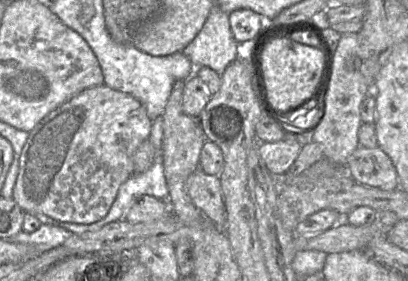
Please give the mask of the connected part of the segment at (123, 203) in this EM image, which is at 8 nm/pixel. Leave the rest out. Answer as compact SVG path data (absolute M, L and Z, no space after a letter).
M159 117L152 121L151 132L148 140L154 147L155 156L152 165L150 168L143 173L133 173L125 182L121 184L119 187L117 196L111 205L108 213L97 222L90 224L81 224L81 223L72 223L72 222L63 222L53 218L48 217L43 213L35 214L35 216L39 219L42 224L50 224L53 226L62 227L73 234L81 234L85 232L92 232L99 230L104 225L118 221L120 219L125 218L125 214L129 209L132 200L141 196L141 195L151 195L158 199L168 200L169 189L166 182L166 177L164 173L164 163L163 163L163 155L162 155L162 142L163 142L163 118Z

